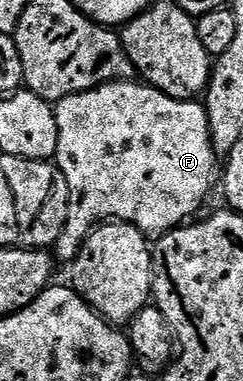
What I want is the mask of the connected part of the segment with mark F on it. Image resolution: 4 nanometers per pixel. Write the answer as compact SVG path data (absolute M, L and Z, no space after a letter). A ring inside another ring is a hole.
M110 81L108 85L100 85L91 91L83 91L71 95L67 99L56 102L57 126L59 127L59 147L55 164L67 175L67 187L71 191L71 203L67 211L67 223L63 227L63 235L59 235L55 246L55 257L58 262L71 263L79 255L83 243L90 233L102 223L123 221L127 225L134 225L138 231L146 235L160 235L170 233L178 228L186 219L192 218L197 208L204 203L209 195L209 188L213 185L213 168L218 168L219 158L212 147L211 131L208 125L208 113L200 100L180 101L160 93L152 85L131 81Z

